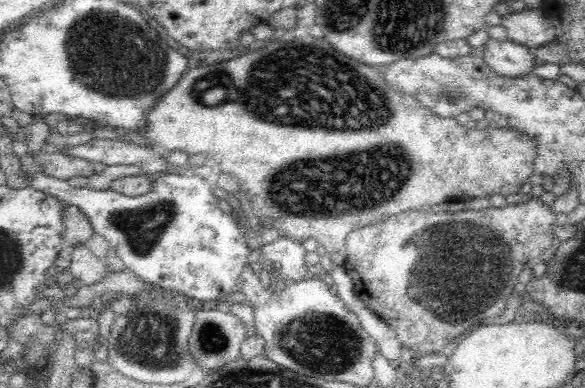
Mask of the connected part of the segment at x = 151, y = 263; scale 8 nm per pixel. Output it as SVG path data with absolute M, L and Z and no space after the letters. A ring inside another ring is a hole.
M185 170L164 172L162 176L156 178L156 182L152 184L150 192L148 192L148 194L142 194L142 196L119 194L116 191L111 190L111 188L108 190L95 190L88 186L84 188L75 188L69 185L68 180L52 178L45 174L40 174L39 172L34 172L34 174L25 174L25 172L23 172L23 176L26 177L27 182L29 182L30 188L34 188L45 194L50 194L61 203L80 207L82 212L86 214L88 221L91 223L93 232L102 235L102 237L110 243L114 253L113 256L122 260L123 268L128 268L128 270L132 271L138 278L146 283L164 288L165 290L180 292L181 294L188 296L191 300L204 300L204 302L206 302L206 300L216 300L216 298L220 298L220 300L231 298L232 287L236 286L237 282L240 282L240 274L242 274L250 255L249 247L247 246L246 241L244 241L243 235L241 234L241 228L238 226L237 222L235 222L235 218L230 215L229 210L223 203L214 196L210 186L206 184L206 180L200 178L200 176L190 176Z

